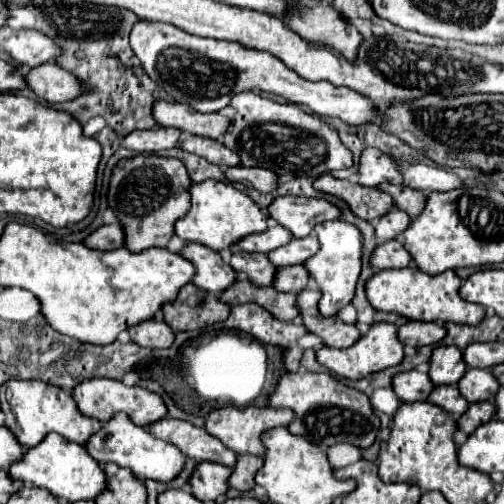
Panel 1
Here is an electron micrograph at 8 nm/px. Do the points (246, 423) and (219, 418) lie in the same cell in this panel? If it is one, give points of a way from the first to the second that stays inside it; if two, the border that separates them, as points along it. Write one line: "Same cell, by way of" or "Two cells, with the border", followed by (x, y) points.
Same cell, by way of (232, 424)

